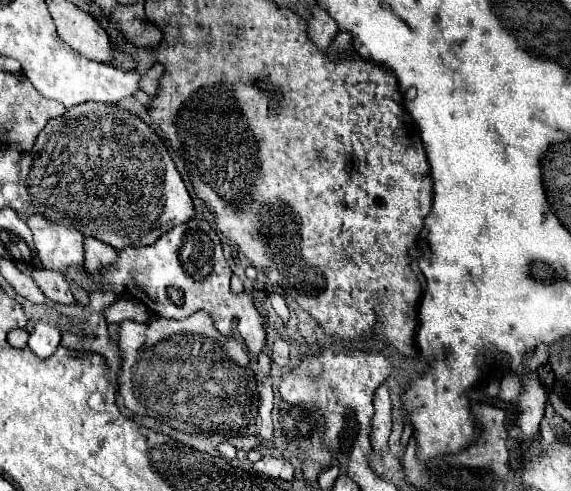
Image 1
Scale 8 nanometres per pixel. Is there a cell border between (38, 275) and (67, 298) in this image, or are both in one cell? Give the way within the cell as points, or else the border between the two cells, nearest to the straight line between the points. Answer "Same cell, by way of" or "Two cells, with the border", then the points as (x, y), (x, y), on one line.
Same cell, by way of (55, 296)

